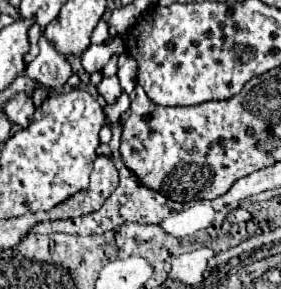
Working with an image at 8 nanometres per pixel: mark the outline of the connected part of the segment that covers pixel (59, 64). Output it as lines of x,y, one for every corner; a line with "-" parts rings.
41,34
39,48
39,56
27,64
23,76
33,78
47,88
61,88
71,76
69,60
55,50
53,42
45,34

